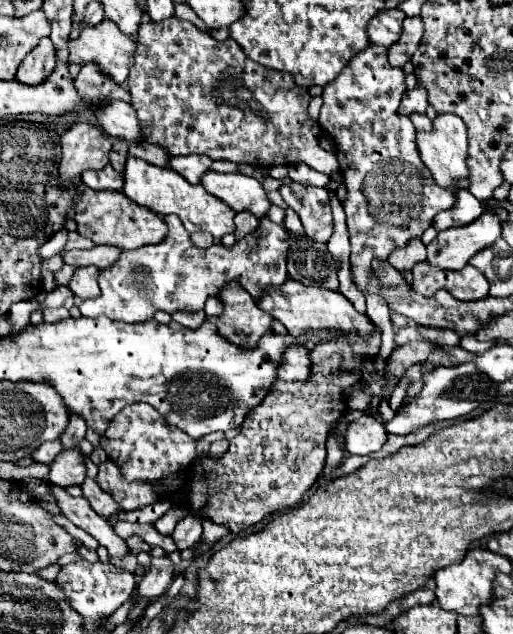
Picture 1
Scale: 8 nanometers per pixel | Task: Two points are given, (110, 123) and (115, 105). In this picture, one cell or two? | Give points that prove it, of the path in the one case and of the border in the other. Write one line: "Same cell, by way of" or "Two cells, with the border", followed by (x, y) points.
Same cell, by way of (112, 114)

